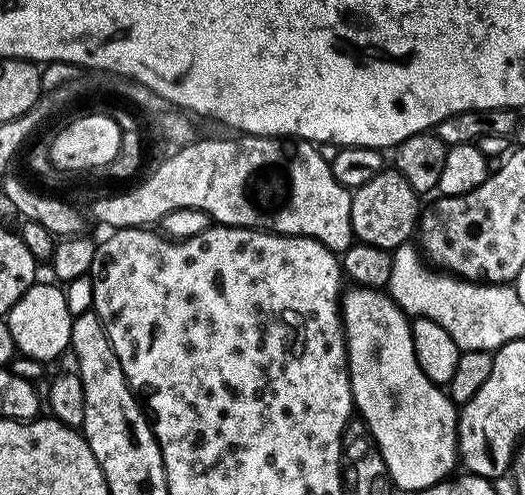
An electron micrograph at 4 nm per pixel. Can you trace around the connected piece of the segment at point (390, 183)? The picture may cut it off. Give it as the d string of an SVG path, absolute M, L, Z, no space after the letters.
M387 167L379 175L375 175L375 179L363 183L363 187L352 190L351 193L351 227L353 228L353 236L362 245L374 245L375 247L383 247L387 250L394 250L401 245L406 244L410 240L412 233L419 225L419 208L417 209L417 201L419 194L413 190L411 183L407 183L407 179L403 179L403 175L399 175L396 169Z

